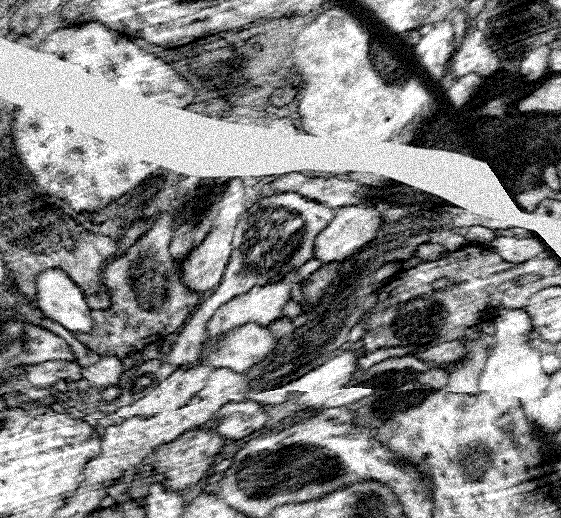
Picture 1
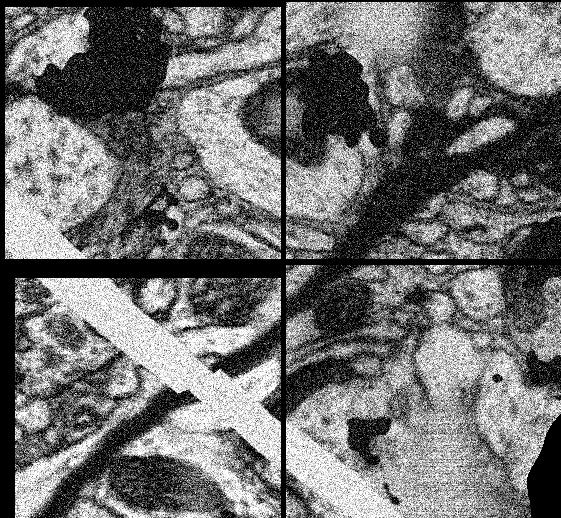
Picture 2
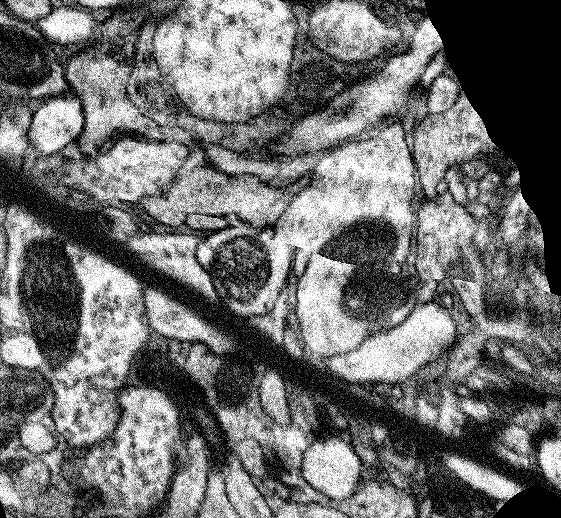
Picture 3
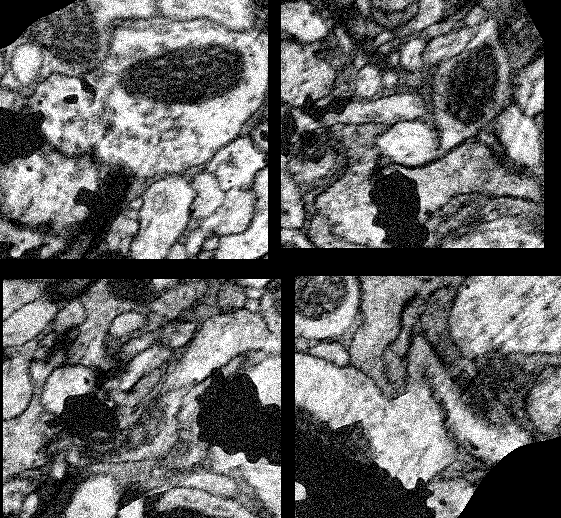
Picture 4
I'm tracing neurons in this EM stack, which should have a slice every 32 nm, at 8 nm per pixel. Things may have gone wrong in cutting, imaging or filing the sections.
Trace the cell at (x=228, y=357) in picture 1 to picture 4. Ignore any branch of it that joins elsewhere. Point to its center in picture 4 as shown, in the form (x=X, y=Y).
(x=232, y=218)

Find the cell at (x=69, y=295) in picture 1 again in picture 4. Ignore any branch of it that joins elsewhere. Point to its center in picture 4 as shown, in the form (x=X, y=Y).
(x=409, y=143)

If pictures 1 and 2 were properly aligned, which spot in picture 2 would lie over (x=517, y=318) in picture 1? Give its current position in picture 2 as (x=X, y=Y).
(x=441, y=298)

